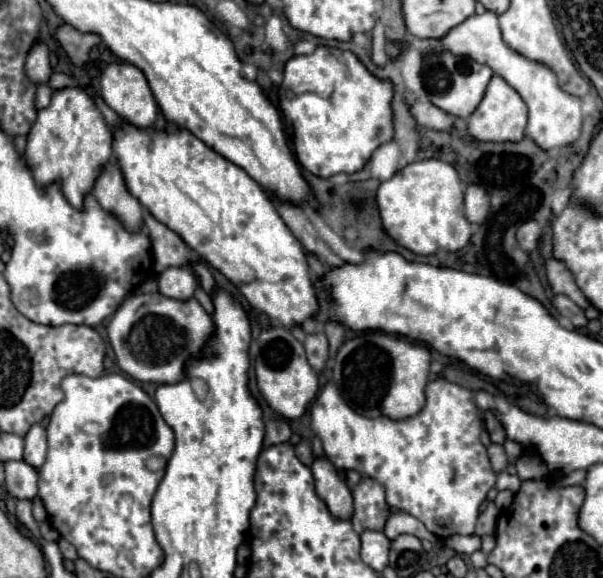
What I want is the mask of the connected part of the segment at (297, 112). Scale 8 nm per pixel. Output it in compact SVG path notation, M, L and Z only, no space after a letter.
M319 45L313 53L309 55L295 55L291 57L287 63L285 63L285 77L283 77L283 83L279 85L279 107L281 107L281 113L283 113L283 119L291 125L293 129L293 149L295 149L295 156L298 163L309 173L317 175L317 177L331 177L331 175L337 175L337 173L355 173L359 169L363 169L363 165L367 163L367 159L371 157L371 153L381 145L381 143L387 143L393 139L393 111L391 111L391 97L393 97L393 87L389 81L381 81L377 79L375 75L371 75L365 65L351 53L351 51L341 51L341 49L335 49L335 47L325 47L325 45Z

